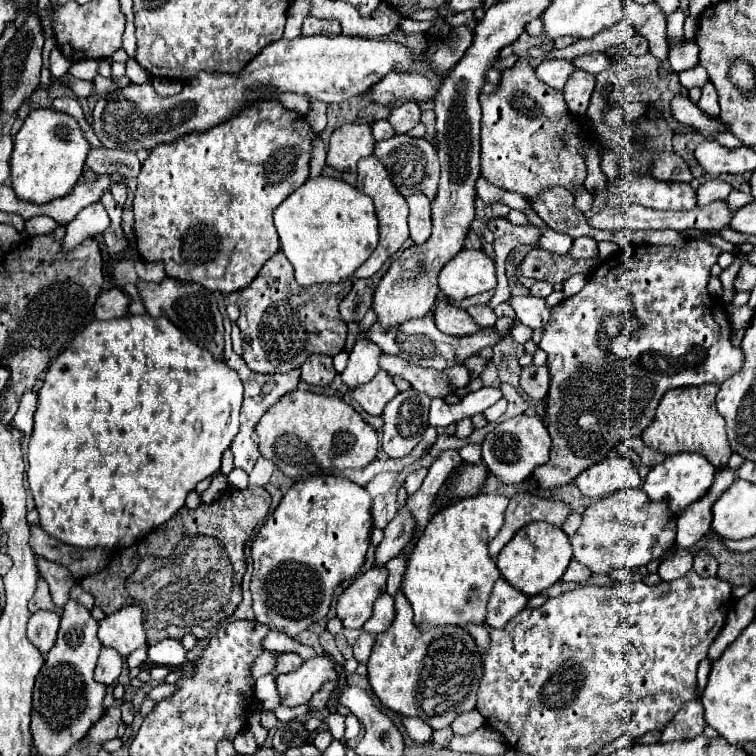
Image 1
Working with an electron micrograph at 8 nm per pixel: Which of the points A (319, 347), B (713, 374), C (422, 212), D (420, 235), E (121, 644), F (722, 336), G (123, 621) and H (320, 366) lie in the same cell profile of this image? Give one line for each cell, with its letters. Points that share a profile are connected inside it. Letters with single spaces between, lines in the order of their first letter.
A
B F
C D
E G
H

